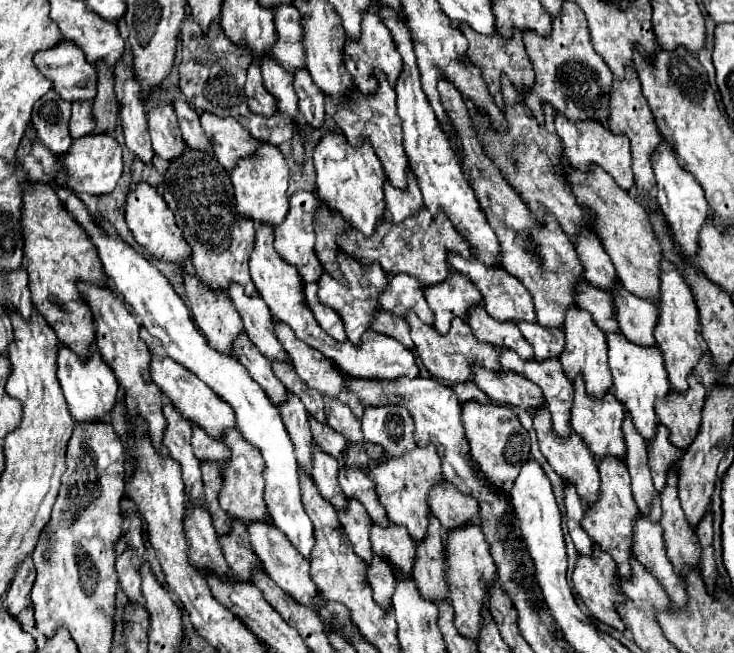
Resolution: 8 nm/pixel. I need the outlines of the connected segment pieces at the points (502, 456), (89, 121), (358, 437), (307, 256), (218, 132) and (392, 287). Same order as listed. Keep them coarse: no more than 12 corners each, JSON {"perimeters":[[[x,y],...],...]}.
{"perimeters":[[[466,401],[470,451],[494,483],[530,459],[530,435],[506,405]],[[74,101],[70,135],[84,137],[95,129],[92,101]],[[340,399],[324,409],[332,429],[348,441],[364,441],[360,421]],[[290,197],[284,223],[274,227],[278,255],[304,281],[322,265],[314,253],[316,197]],[[204,111],[200,123],[226,171],[256,149],[234,117]],[[388,275],[382,309],[402,317],[414,309],[432,325],[422,285],[410,275]]]}

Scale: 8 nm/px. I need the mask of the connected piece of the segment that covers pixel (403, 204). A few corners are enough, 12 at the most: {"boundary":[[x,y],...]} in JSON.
{"boundary":[[408,167],[408,187],[386,179],[386,209],[394,223],[424,205],[416,175]]}

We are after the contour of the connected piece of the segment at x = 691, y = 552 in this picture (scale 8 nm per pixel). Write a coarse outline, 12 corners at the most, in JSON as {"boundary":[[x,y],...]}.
{"boundary":[[672,467],[660,493],[664,543],[674,571],[698,567],[700,543],[678,499]]}

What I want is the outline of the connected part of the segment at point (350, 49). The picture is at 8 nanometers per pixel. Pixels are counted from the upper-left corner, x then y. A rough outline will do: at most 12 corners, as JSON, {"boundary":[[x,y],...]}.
{"boundary":[[370,11],[362,35],[344,45],[344,67],[362,93],[374,69],[390,85],[402,71],[390,31]]}

